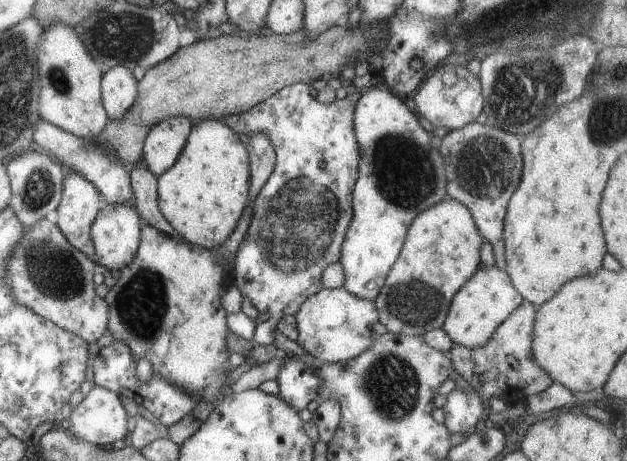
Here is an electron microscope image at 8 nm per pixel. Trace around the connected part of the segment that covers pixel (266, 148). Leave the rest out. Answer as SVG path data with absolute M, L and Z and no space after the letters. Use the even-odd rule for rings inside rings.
M265 134L250 136L246 147L251 161L248 207L250 202L257 198L257 194L261 192L261 187L265 184L269 176L271 176L276 163L276 154L273 144L269 142L269 138Z

